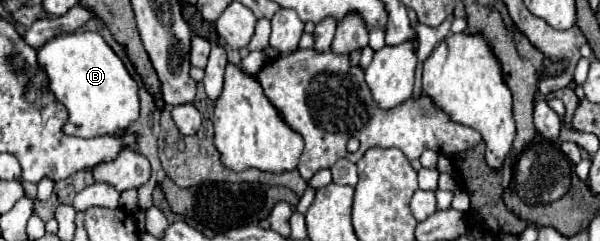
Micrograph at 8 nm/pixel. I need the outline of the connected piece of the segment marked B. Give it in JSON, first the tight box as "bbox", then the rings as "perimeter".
{"bbox":[36,33,138,139],"perimeter":[[[60,33],[38,49],[36,59],[38,65],[46,71],[48,91],[68,111],[68,119],[62,127],[66,135],[86,139],[98,135],[112,135],[124,131],[138,119],[138,83],[130,77],[124,63],[98,33]]]}

